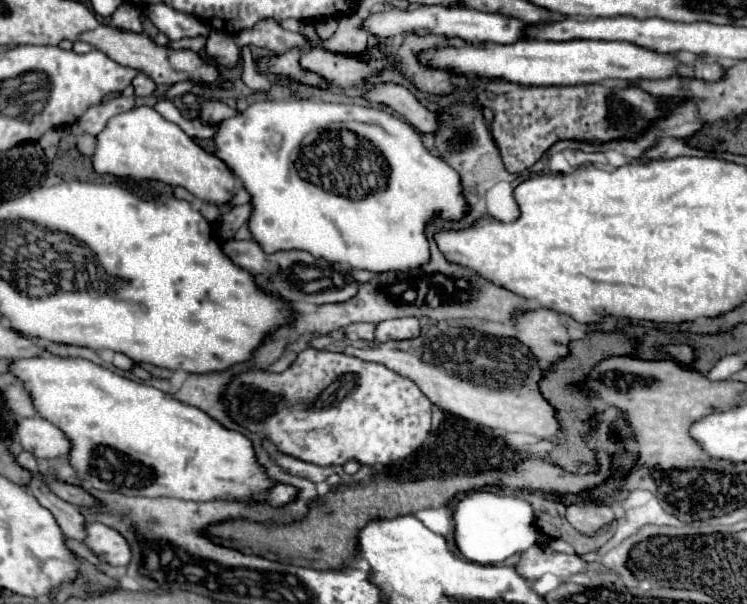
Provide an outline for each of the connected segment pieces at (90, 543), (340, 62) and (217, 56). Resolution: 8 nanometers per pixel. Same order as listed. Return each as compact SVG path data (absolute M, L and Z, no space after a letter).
M86 524L86 538L82 544L108 566L126 566L132 558L128 542L104 524Z
M312 48L302 54L300 62L306 70L318 72L340 88L358 86L370 74L380 72L386 66L386 60L378 50L368 50L364 56L340 56L322 48Z
M214 30L208 36L204 52L208 58L212 58L214 64L224 68L236 68L240 62L240 48L234 44L234 38L220 30Z

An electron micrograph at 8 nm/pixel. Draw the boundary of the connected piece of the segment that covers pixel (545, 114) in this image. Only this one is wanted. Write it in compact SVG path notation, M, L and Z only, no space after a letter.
M472 80L472 86L476 90L478 102L482 106L488 106L494 112L492 120L492 136L494 142L500 148L504 166L508 172L524 172L528 170L536 160L542 158L542 154L558 140L564 138L578 138L588 142L608 142L614 138L636 138L644 134L646 122L662 116L662 108L666 102L658 102L650 94L642 92L634 86L624 86L620 82L602 82L602 84L584 84L584 86L518 86L502 80L484 82L484 80Z

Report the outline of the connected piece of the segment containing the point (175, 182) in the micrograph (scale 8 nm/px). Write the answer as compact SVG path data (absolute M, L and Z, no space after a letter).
M138 106L128 112L116 114L108 120L104 130L96 134L96 150L92 154L92 166L98 174L114 174L120 178L132 178L136 182L160 180L170 186L184 186L196 198L222 206L230 200L234 174L214 154L204 152L180 126L162 118L150 106Z

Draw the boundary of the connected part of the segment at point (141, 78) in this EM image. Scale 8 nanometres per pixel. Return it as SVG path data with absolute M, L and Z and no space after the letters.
M138 74L132 80L132 84L134 84L134 90L136 90L136 96L150 96L156 90L156 82L146 74Z

